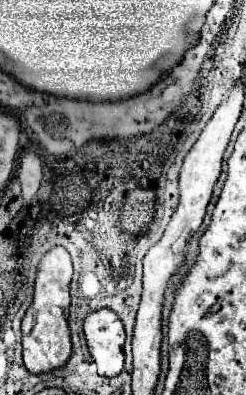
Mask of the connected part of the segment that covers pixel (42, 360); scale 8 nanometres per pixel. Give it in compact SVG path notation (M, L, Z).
M61 246L49 250L39 262L35 298L23 318L23 362L31 374L43 374L63 368L71 358L71 332L67 326L71 274L73 266L69 252Z

